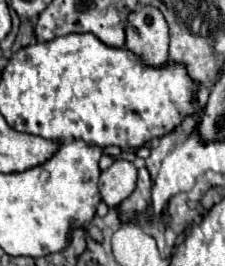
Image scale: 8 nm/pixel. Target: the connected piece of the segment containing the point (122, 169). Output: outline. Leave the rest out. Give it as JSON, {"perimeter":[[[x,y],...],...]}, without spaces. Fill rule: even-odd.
{"perimeter":[[[116,160],[108,170],[100,174],[100,196],[108,208],[118,206],[136,188],[136,168],[132,162]]]}

